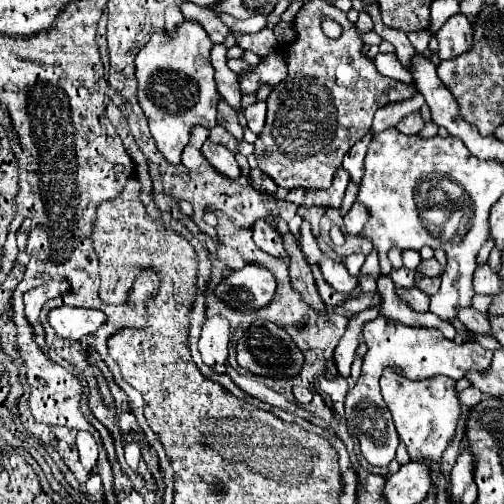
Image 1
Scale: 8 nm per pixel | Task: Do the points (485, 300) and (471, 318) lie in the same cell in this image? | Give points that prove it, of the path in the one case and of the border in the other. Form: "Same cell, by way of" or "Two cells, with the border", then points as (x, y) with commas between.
Two cells, with the border (471, 307), (477, 309), (477, 311), (483, 313), (484, 315), (488, 315)

